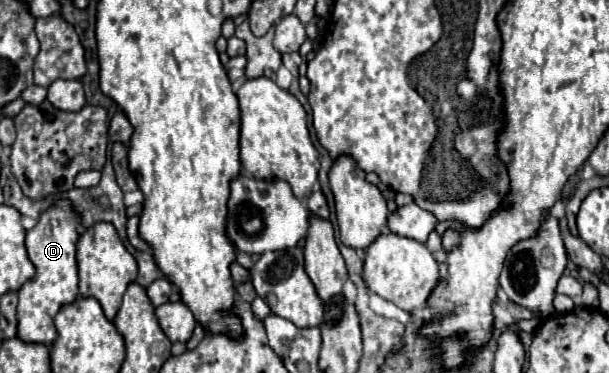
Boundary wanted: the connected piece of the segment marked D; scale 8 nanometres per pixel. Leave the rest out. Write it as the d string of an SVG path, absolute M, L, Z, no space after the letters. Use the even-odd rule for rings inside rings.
M67 200L57 202L39 218L37 226L27 232L27 252L31 262L35 264L35 276L31 282L25 282L19 290L19 304L17 304L17 336L23 342L39 342L51 344L57 338L57 330L53 324L55 314L63 304L71 304L79 290L77 290L77 260L75 248L79 240L79 214L71 210Z

